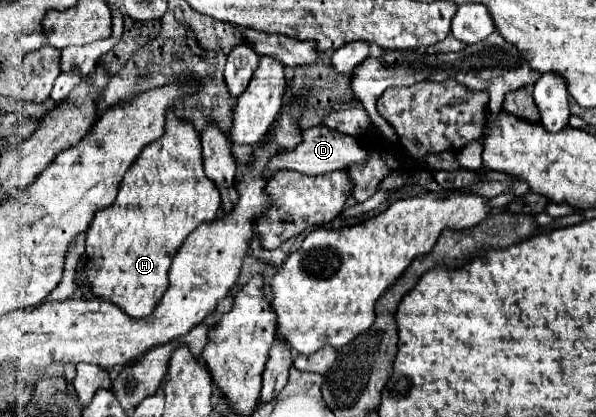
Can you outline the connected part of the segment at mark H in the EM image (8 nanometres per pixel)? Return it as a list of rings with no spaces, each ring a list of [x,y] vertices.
[[[170,112],[164,136],[148,144],[128,168],[114,204],[96,212],[92,226],[86,232],[86,252],[76,266],[76,284],[92,284],[90,288],[94,296],[110,300],[130,318],[150,316],[168,288],[168,270],[178,248],[202,222],[214,220],[218,208],[220,194],[214,182],[204,174],[198,132],[194,132],[190,122],[182,122]]]

